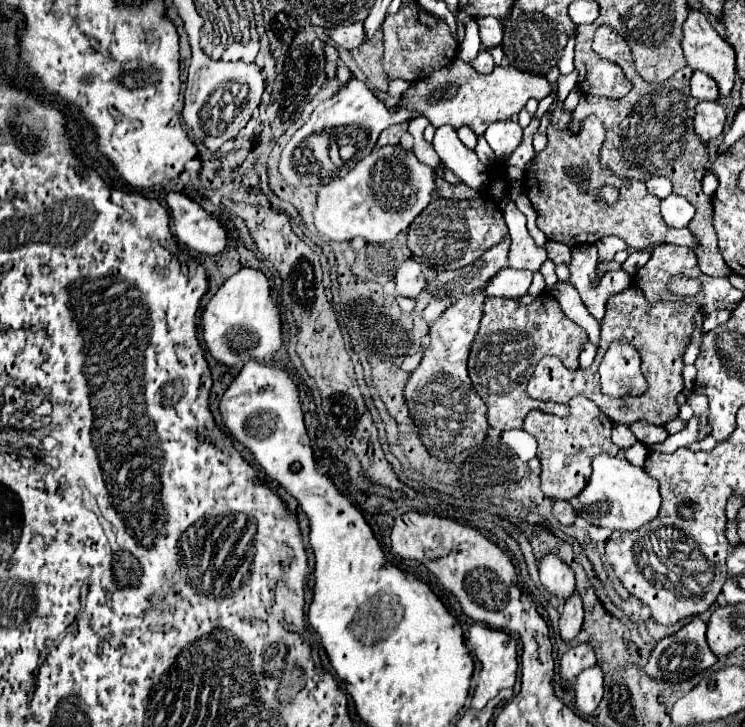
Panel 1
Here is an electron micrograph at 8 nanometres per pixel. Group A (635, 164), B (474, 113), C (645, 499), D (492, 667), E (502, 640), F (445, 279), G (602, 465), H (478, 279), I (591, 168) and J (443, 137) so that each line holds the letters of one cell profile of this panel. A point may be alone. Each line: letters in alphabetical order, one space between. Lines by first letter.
A
B
C G
D E
F H
I
J

